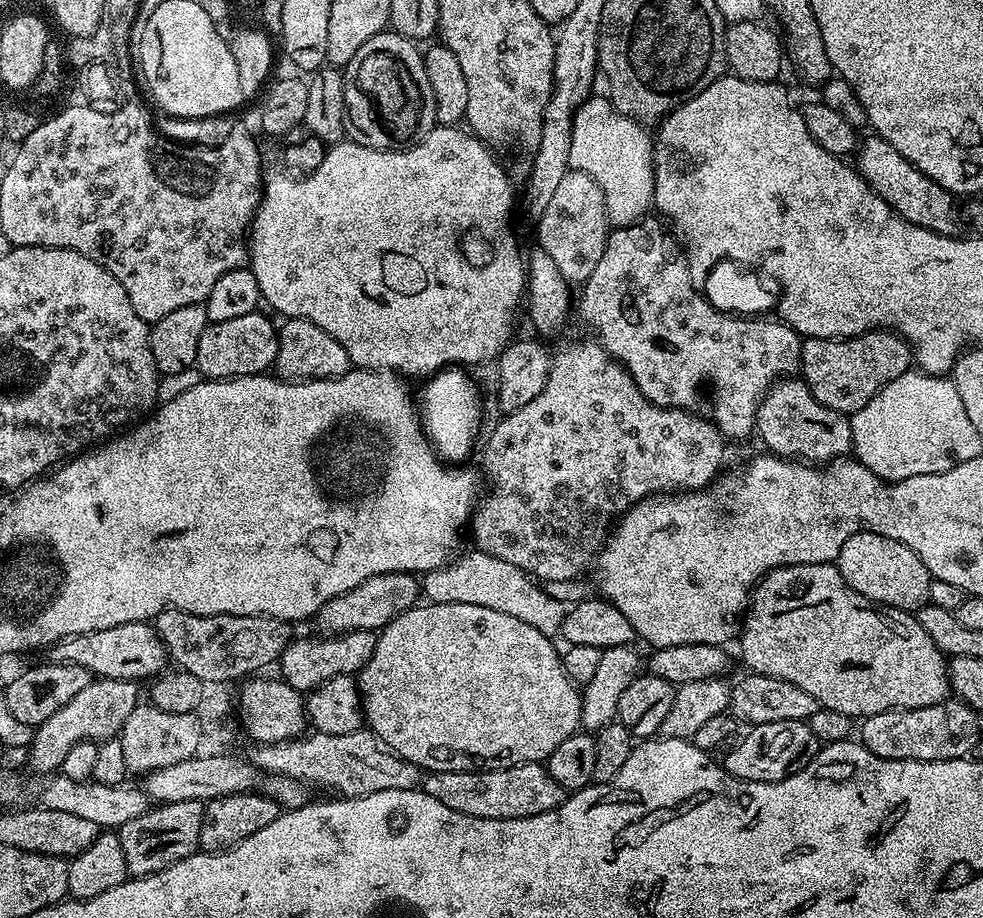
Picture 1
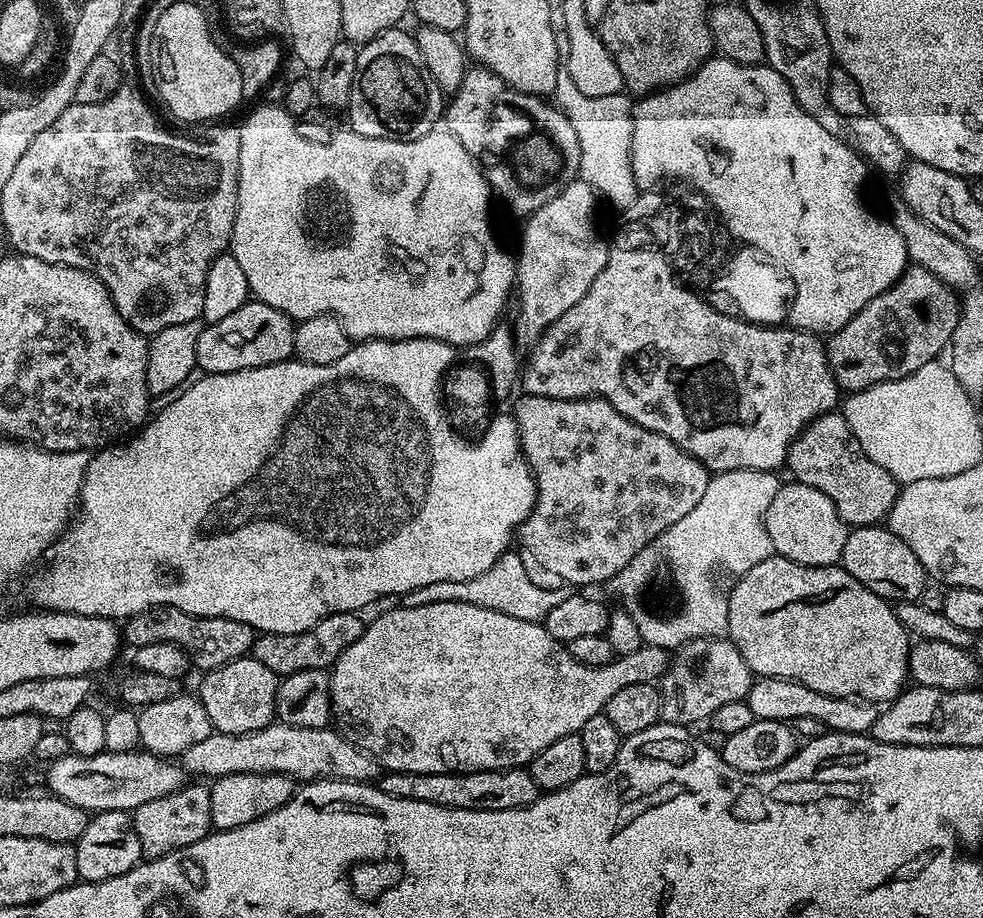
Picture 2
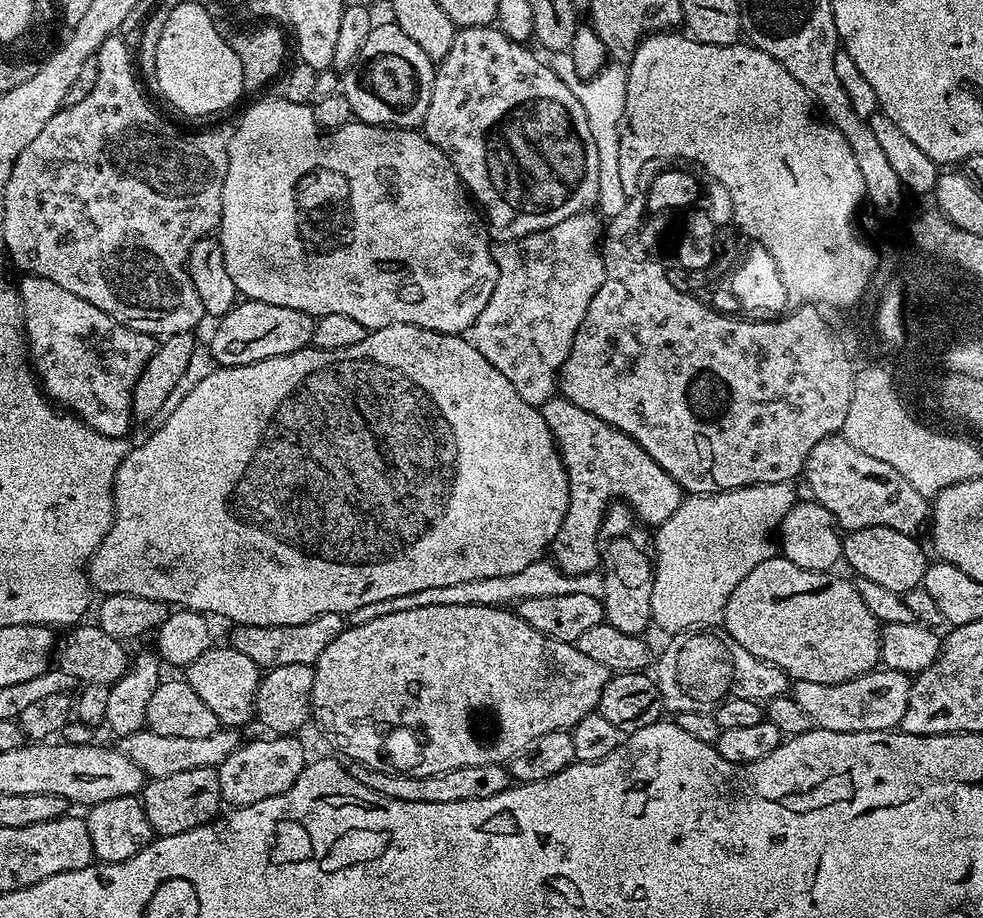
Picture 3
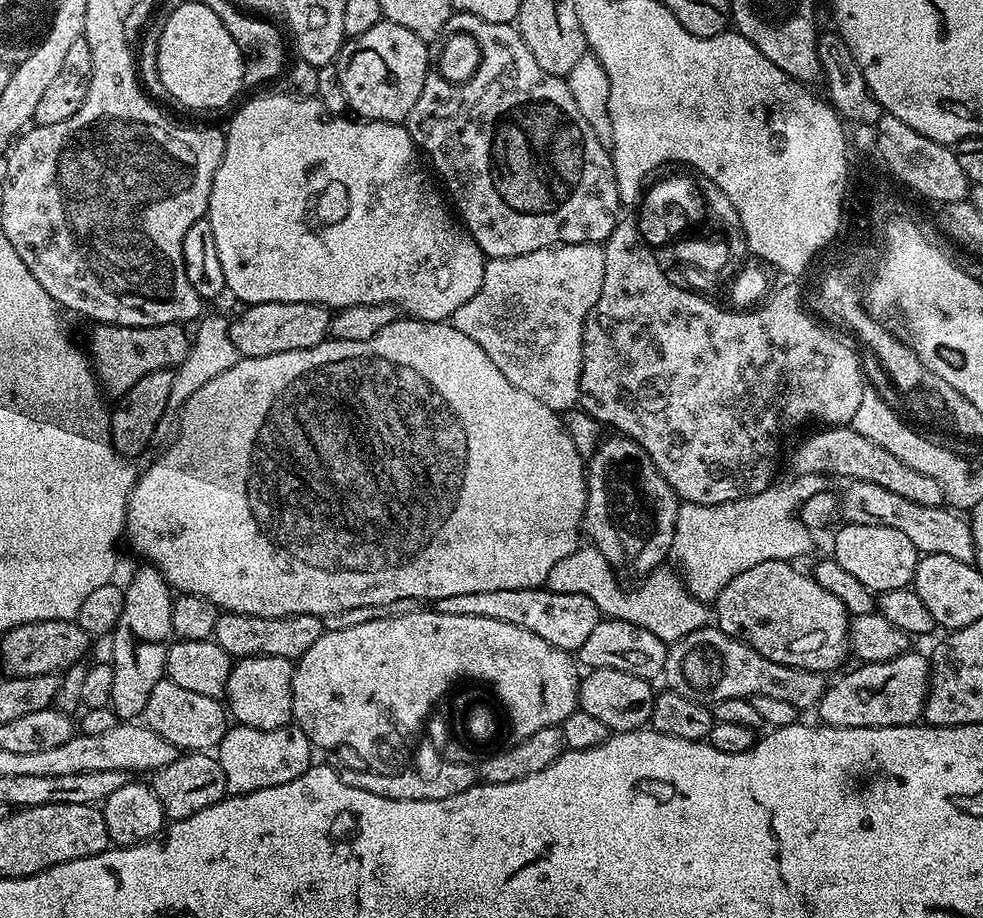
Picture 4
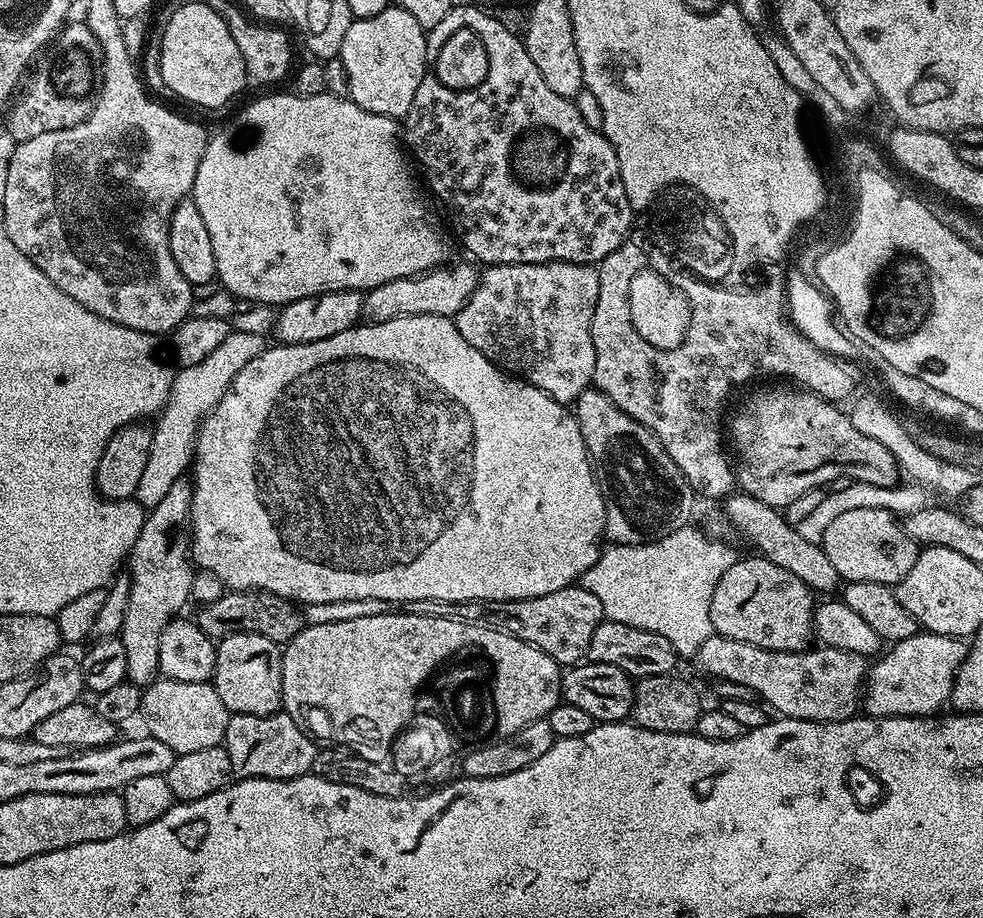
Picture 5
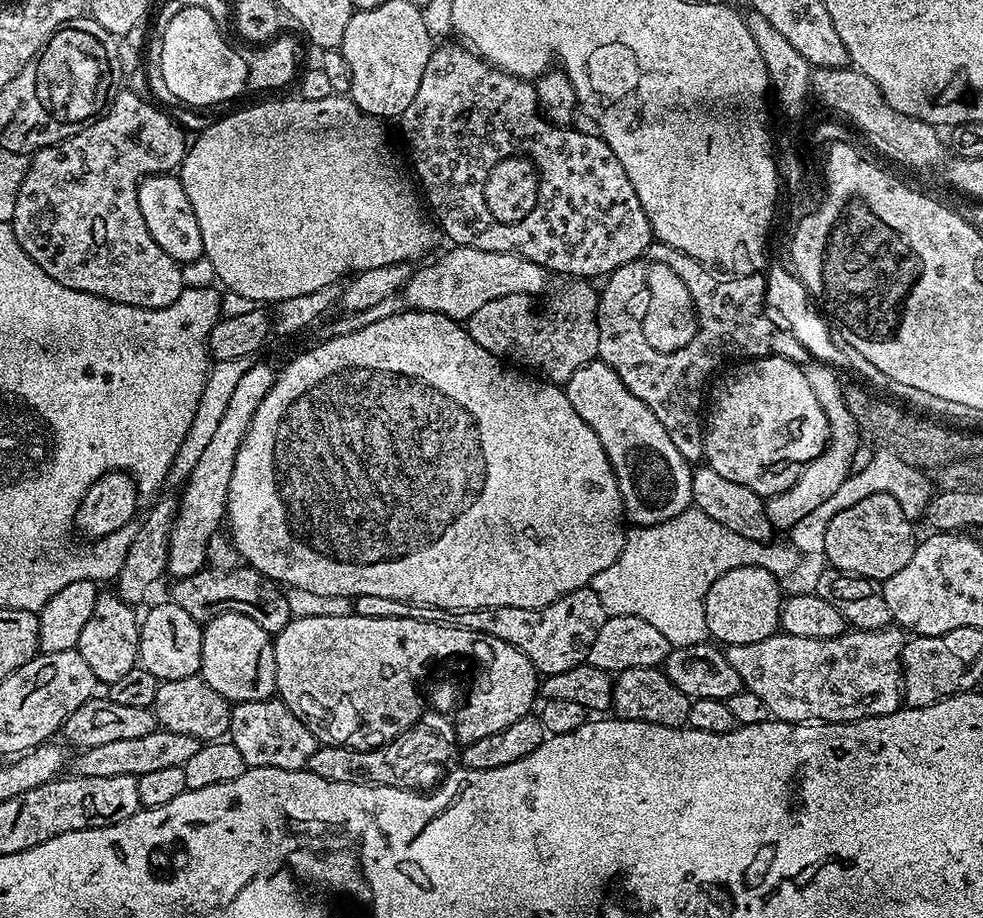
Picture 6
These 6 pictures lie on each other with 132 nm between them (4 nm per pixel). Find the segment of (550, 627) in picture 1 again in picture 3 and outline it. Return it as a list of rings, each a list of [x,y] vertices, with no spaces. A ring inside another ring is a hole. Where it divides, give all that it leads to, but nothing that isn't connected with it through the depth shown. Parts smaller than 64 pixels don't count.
[[[548,558],[535,560],[518,574],[498,578],[474,578],[470,582],[454,582],[454,586],[438,586],[434,590],[418,590],[418,594],[402,594],[402,598],[386,598],[384,608],[414,610],[422,606],[515,606],[526,598],[542,598],[546,594],[590,594],[603,597],[604,578],[599,571],[572,576],[563,572],[559,564]],[[549,560],[549,561],[548,561]]]

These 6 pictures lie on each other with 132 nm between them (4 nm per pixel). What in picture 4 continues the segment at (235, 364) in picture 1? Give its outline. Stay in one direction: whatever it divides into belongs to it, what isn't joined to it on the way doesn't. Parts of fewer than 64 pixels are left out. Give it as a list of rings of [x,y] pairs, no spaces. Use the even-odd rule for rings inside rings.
[[[266,302],[250,304],[240,317],[231,321],[230,338],[241,357],[262,358],[290,350],[313,348],[329,339],[332,312],[323,304],[295,304],[294,302]]]

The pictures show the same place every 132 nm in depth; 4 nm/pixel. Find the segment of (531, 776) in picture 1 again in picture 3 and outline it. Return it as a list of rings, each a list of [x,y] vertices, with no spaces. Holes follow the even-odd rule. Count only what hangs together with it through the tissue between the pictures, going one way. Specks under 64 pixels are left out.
[[[502,764],[462,766],[458,770],[446,770],[437,776],[401,776],[399,772],[379,772],[369,768],[363,781],[370,790],[380,796],[389,796],[391,800],[466,802],[474,798],[494,798],[494,794],[502,794],[510,787],[510,772]]]

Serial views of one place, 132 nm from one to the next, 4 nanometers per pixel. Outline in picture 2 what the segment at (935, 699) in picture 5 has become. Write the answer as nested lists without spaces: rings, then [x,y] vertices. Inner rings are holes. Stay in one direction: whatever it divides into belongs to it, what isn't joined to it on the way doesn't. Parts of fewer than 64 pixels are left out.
[[[762,676],[752,681],[752,688],[746,697],[750,710],[754,710],[757,720],[782,720],[793,722],[798,718],[816,718],[825,729],[833,732],[871,733],[878,715],[873,701],[861,700],[855,696],[827,696],[810,690],[793,680],[784,680],[781,676]]]

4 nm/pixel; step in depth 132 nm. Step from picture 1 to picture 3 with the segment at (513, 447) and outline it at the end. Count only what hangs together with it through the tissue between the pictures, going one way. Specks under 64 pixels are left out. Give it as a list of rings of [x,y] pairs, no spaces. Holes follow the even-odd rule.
[[[563,398],[548,400],[540,413],[546,426],[550,426],[550,434],[568,475],[566,518],[562,518],[562,526],[552,539],[550,549],[563,572],[581,576],[597,571],[602,560],[598,547],[600,523],[609,504],[627,504],[636,513],[637,521],[645,526],[659,526],[678,510],[682,501],[678,482],[674,482],[634,438]]]

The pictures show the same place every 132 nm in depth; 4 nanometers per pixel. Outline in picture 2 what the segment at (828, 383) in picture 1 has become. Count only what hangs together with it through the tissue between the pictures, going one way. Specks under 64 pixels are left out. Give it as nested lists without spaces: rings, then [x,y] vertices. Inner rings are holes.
[[[905,268],[904,273],[890,288],[878,294],[878,298],[870,298],[870,302],[866,302],[866,306],[862,306],[862,310],[858,310],[858,314],[854,314],[850,322],[846,322],[846,326],[827,337],[828,361],[837,384],[845,393],[851,394],[887,380],[897,380],[914,374],[914,370],[926,366],[926,362],[937,359],[941,355],[939,352],[943,348],[945,351],[951,345],[954,326],[958,326],[959,317],[959,299],[948,285],[943,284],[925,268]]]

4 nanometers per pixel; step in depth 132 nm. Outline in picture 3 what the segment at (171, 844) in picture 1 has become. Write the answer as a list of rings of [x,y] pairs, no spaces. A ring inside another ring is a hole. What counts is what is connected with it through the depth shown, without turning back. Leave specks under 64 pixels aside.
[[[195,768],[149,779],[142,789],[142,803],[153,833],[160,836],[182,834],[209,823],[213,819],[212,815],[222,808],[217,769]]]

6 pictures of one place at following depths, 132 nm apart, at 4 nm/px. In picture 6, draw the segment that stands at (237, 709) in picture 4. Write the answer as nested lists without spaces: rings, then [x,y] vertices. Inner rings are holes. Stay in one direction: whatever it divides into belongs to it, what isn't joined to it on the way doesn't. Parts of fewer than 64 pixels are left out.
[[[218,614],[213,620],[203,625],[202,631],[202,662],[199,675],[213,690],[218,690],[222,698],[230,702],[241,704],[242,702],[258,702],[270,700],[277,695],[276,690],[276,663],[274,662],[274,636],[273,633],[262,630],[254,618],[246,618],[246,614]]]

